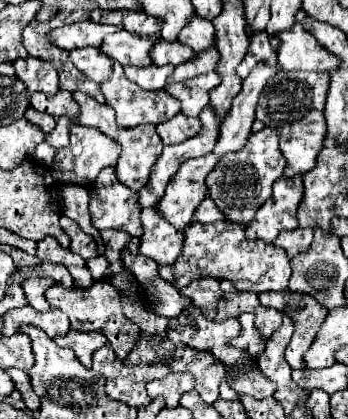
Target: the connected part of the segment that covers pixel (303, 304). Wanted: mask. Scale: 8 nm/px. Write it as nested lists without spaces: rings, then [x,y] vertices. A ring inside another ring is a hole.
[[[267,291],[257,295],[263,307],[275,307],[287,315],[291,315],[295,331],[285,349],[285,359],[291,369],[303,369],[303,353],[311,347],[323,319],[327,317],[327,309],[319,307],[311,295],[299,295],[297,291]]]

